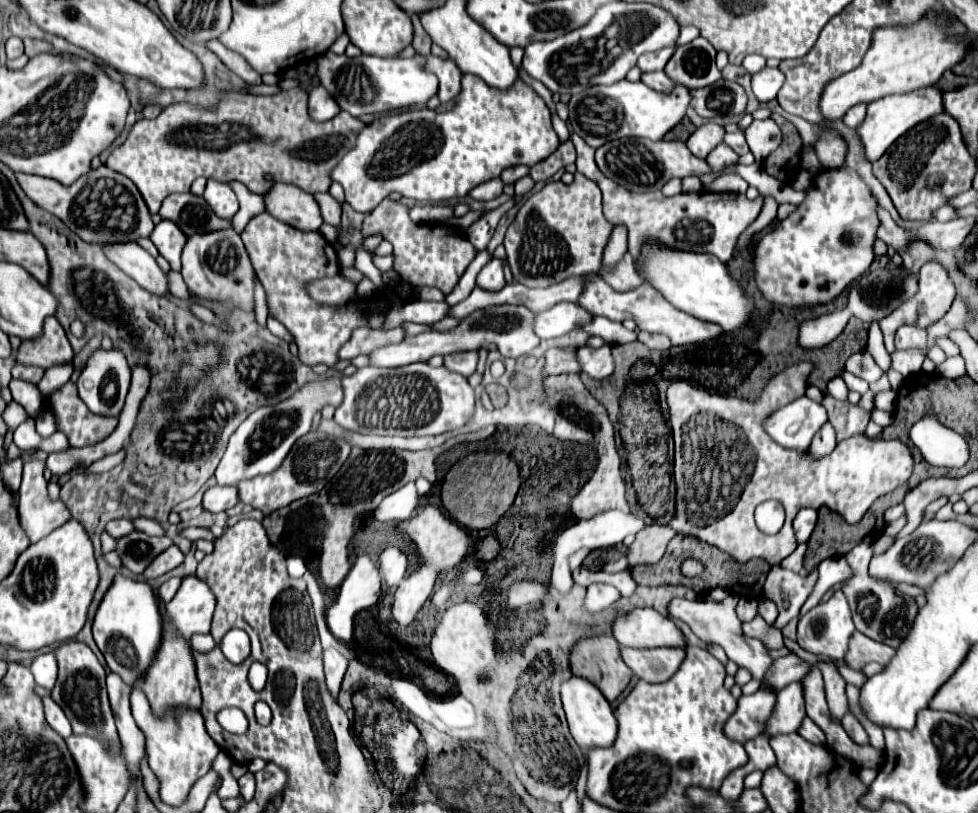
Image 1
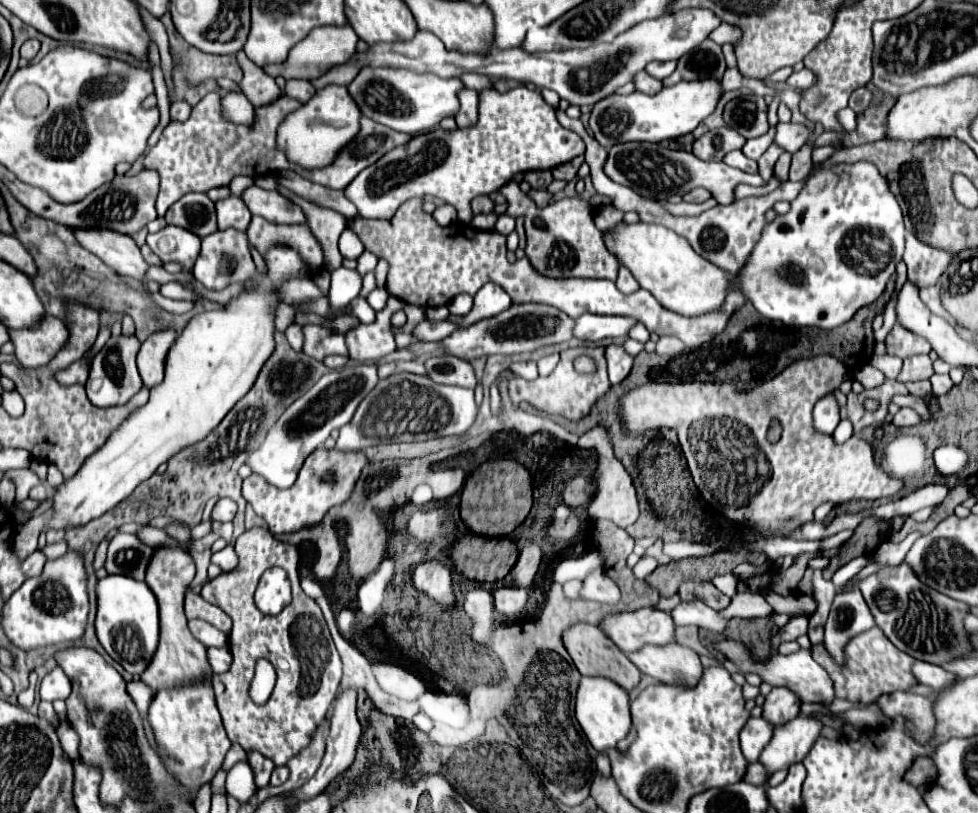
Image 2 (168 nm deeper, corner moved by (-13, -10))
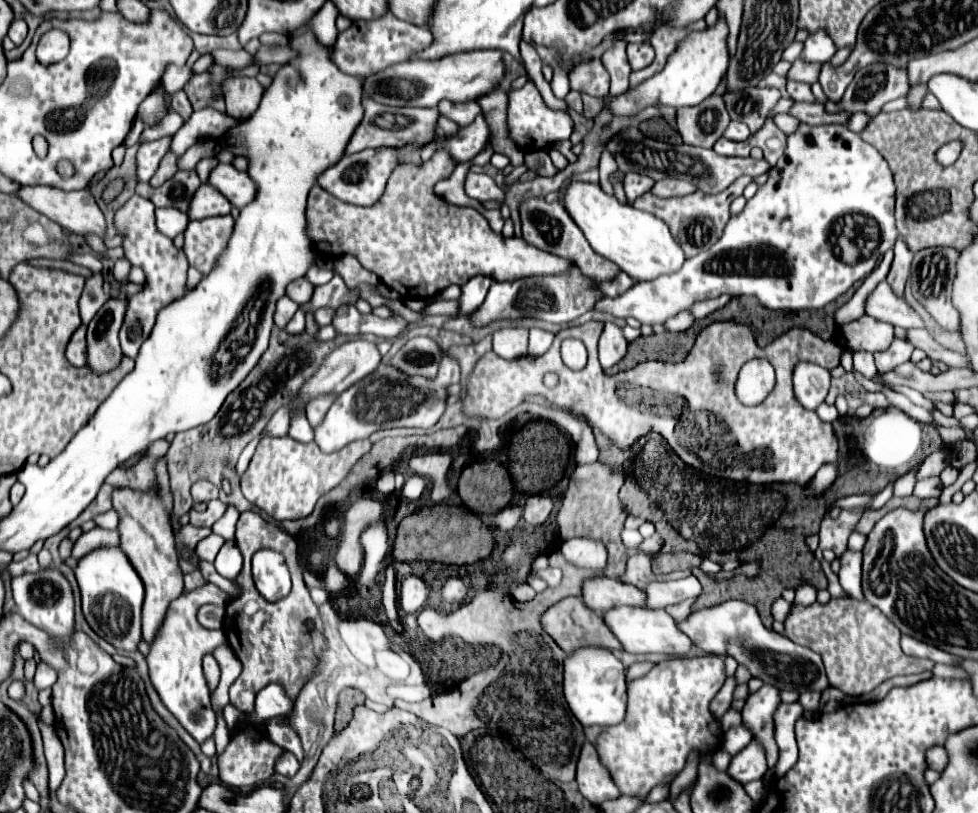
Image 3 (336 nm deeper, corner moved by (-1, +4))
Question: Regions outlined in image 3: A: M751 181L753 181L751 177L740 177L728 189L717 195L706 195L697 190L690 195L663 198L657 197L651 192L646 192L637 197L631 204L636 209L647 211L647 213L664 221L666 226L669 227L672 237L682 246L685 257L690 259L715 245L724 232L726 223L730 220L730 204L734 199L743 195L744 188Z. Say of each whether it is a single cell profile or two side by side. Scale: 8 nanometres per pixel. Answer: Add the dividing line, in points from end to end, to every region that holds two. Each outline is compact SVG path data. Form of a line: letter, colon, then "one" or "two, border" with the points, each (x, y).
A: one

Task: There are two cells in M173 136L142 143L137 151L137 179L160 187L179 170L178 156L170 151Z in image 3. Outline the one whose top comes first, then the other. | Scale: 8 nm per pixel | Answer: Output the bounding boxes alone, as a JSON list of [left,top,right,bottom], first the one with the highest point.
[[137,136,173,183],[149,150,179,188]]

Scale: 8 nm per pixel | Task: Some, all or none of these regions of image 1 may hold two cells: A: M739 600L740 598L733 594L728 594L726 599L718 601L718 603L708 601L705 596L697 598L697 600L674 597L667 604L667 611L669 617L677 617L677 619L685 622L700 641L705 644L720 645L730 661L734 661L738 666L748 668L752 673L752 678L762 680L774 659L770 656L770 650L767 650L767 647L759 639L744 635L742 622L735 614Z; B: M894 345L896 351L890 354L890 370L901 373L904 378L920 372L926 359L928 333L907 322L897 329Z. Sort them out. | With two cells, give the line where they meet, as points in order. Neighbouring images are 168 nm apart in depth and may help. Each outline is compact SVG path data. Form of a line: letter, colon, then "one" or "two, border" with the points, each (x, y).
A: one
B: two, border (896, 350), (921, 349), (925, 351)

